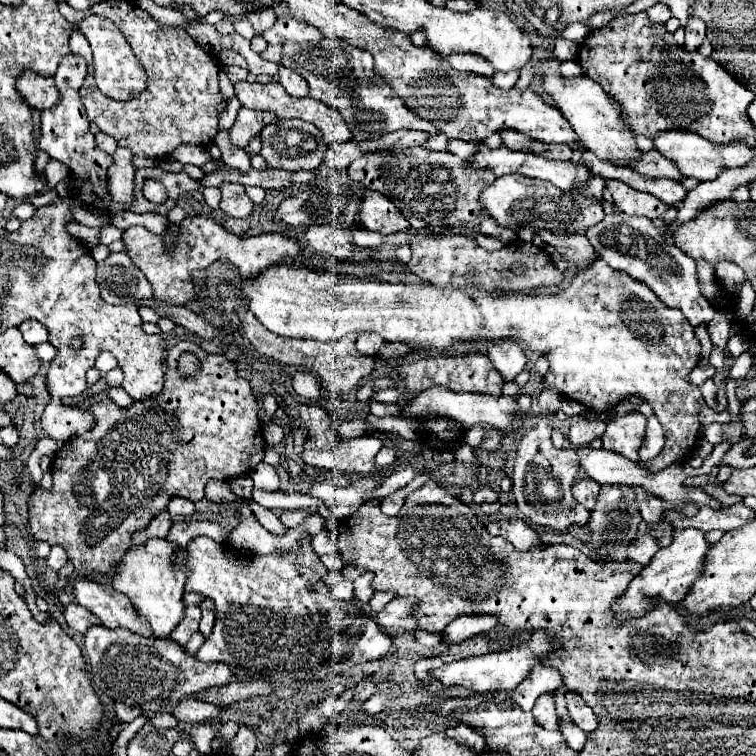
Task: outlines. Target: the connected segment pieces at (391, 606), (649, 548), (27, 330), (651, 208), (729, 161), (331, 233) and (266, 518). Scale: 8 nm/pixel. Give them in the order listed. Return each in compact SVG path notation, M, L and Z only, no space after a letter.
M395 597L393 601L389 601L385 605L383 611L379 611L375 615L375 623L383 629L405 629L405 631L413 631L417 629L415 621L411 619L413 613L413 603L415 599L403 599L403 597Z
M645 533L643 537L635 539L631 545L629 545L629 555L627 559L631 561L637 561L641 565L647 565L651 559L653 559L653 553L657 553L657 549L661 549L659 545L659 539Z
M27 319L27 321L23 321L23 323L19 325L19 331L23 333L25 341L31 343L31 345L37 345L37 343L47 341L47 335L49 335L47 329L45 329L45 325L37 323L35 319Z
M605 181L605 187L611 191L613 201L619 205L619 209L627 215L643 215L649 219L657 219L657 217L663 217L669 209L669 205L665 205L663 201L657 201L657 197L635 191L621 181Z
M667 131L667 133L661 133L657 139L653 139L653 143L655 143L655 149L659 153L663 153L665 157L669 157L681 169L681 173L685 177L695 177L699 181L715 179L725 169L743 167L755 155L755 147L745 145L745 141L741 141L741 139L725 143L725 145L717 145L717 143L711 143L703 137L699 137L697 133L689 133L689 131Z
M313 225L307 229L305 239L317 253L323 253L335 259L347 259L353 253L353 243L349 241L347 233L333 225L319 225L319 227Z
M249 501L249 505L251 505L251 511L253 511L253 515L257 517L257 521L259 521L269 533L273 533L273 535L283 535L283 533L287 531L287 527L281 523L281 519L279 519L273 511L261 507L261 505L255 503L255 501Z

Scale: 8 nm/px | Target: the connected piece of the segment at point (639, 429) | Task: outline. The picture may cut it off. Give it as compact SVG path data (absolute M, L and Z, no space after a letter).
M631 411L627 415L615 415L607 423L607 431L603 435L603 447L615 453L625 455L631 461L639 461L637 449L641 447L645 433L647 417L639 411Z

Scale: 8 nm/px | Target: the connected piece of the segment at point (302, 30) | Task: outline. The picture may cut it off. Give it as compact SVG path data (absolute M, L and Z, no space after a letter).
M279 17L275 25L265 31L265 41L271 45L283 45L287 41L321 41L323 33L319 29L313 29L313 25L305 25L303 21L297 21L293 17Z

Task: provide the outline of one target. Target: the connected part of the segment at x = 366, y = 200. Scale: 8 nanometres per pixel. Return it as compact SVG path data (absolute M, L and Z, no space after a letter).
M377 191L365 193L365 197L361 201L359 217L367 229L377 231L381 235L389 235L389 233L409 229L409 223L401 215L401 211L385 195L381 195Z

